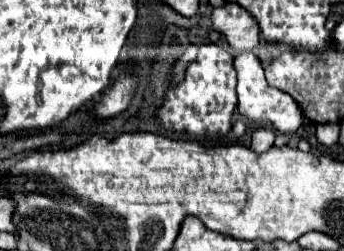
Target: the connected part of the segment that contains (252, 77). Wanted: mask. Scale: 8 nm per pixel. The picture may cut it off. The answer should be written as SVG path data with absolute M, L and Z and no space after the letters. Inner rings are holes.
M239 53L233 57L233 67L237 71L237 97L239 97L239 113L255 123L271 125L279 133L293 133L301 127L303 115L297 107L297 101L289 97L285 91L269 87L263 75L263 61L255 53Z

